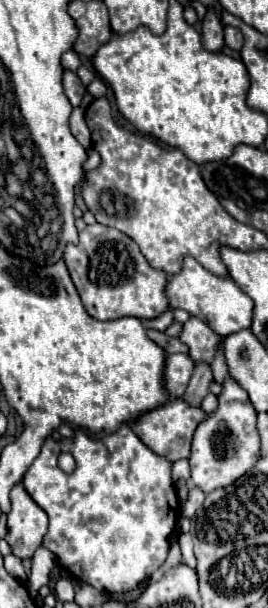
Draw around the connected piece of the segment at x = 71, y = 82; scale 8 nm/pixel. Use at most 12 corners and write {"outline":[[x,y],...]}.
{"outline":[[64,72],[64,90],[72,106],[80,106],[84,86],[76,72]]}

